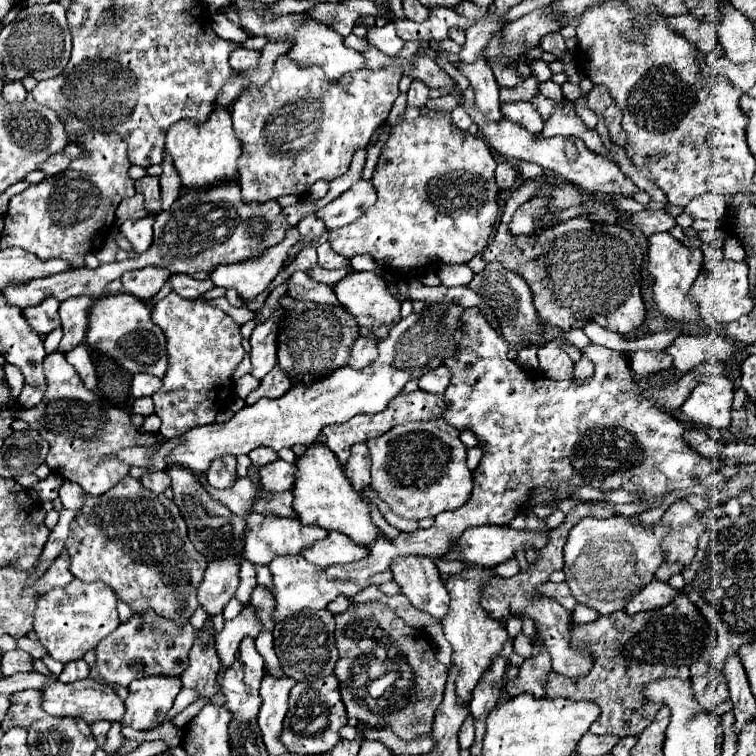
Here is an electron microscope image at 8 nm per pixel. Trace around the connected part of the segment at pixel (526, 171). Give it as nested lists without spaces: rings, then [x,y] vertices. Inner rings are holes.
[[[519,162],[519,172],[523,174],[523,178],[537,178],[543,174],[543,170],[531,162]]]

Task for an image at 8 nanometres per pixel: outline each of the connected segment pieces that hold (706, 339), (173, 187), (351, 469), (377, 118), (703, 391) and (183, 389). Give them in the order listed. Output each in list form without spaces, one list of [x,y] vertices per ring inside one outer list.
[[[711,332],[697,338],[689,338],[685,334],[667,348],[667,354],[673,356],[673,366],[677,370],[689,372],[703,362],[727,362],[735,356],[737,350],[739,342],[723,338],[719,332]]]
[[[165,152],[163,156],[163,174],[159,176],[159,184],[161,184],[161,204],[163,204],[163,210],[167,210],[177,198],[179,198],[179,192],[181,192],[181,180],[179,180],[179,174],[173,166],[173,160],[171,156]]]
[[[355,444],[351,448],[351,456],[349,456],[349,462],[345,466],[345,474],[347,474],[353,490],[359,492],[359,496],[363,496],[365,488],[371,484],[369,466],[371,466],[371,458],[369,458],[367,446],[365,444]]]
[[[405,42],[399,52],[401,66],[387,66],[383,70],[357,70],[339,82],[327,80],[319,66],[299,66],[289,56],[281,56],[275,62],[273,76],[263,86],[249,84],[231,106],[233,128],[243,146],[243,154],[237,162],[243,200],[269,202],[285,194],[303,196],[317,180],[331,182],[337,176],[343,176],[349,170],[353,152],[357,148],[365,148],[373,132],[387,120],[389,110],[399,96],[397,84],[403,76],[403,68],[413,56],[417,56],[419,48],[419,42]]]
[[[707,376],[685,400],[681,412],[695,424],[727,432],[733,412],[733,382],[727,376]]]
[[[169,294],[153,308],[153,322],[165,334],[169,368],[163,376],[163,388],[155,392],[155,414],[161,418],[159,434],[165,440],[183,436],[197,426],[215,422],[217,412],[233,400],[233,374],[245,356],[239,324],[225,312],[211,308],[203,298],[185,300]]]

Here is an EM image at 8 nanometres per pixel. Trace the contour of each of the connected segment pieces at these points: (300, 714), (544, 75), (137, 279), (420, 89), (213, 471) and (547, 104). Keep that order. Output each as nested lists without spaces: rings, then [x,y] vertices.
[[[325,676],[315,682],[297,682],[289,692],[289,712],[279,740],[293,754],[323,754],[339,742],[339,728],[347,724],[347,712],[339,694],[337,678]]]
[[[535,58],[535,60],[531,60],[531,72],[537,76],[537,80],[539,82],[543,82],[543,80],[549,80],[551,78],[551,70],[549,70],[549,66],[547,66],[547,62],[543,62],[543,60],[539,60],[539,58]]]
[[[145,266],[139,270],[125,272],[121,276],[121,284],[127,294],[133,294],[139,300],[147,302],[151,296],[155,296],[163,288],[163,284],[169,280],[169,276],[171,276],[171,272],[167,268]]]
[[[413,80],[409,86],[409,92],[407,92],[407,106],[423,108],[427,104],[427,92],[429,92],[429,88],[423,82]]]
[[[233,456],[215,460],[215,464],[211,464],[211,468],[207,470],[207,484],[211,484],[213,488],[219,488],[219,490],[231,488],[235,484],[235,480],[237,480],[237,470],[235,470]]]
[[[537,94],[537,96],[531,100],[531,104],[539,110],[539,114],[541,114],[543,118],[549,118],[549,116],[553,114],[553,108],[555,108],[555,102],[553,102],[553,100],[547,100],[547,98],[541,96],[541,94]]]

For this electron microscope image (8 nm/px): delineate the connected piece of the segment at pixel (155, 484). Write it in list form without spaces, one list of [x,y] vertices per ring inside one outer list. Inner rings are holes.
[[[153,472],[153,474],[145,476],[141,482],[143,482],[145,488],[153,490],[155,494],[163,494],[171,486],[171,480],[169,480],[169,476],[165,472]]]

